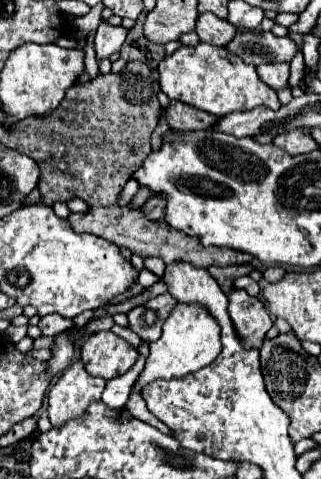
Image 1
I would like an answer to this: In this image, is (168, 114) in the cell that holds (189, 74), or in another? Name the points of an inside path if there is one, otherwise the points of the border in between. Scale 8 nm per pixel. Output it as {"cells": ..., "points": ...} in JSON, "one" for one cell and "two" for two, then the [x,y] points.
{"cells":"two","points":[[171,101],[185,102],[190,106],[195,106],[198,110],[204,110],[204,112],[209,112],[219,117]]}

